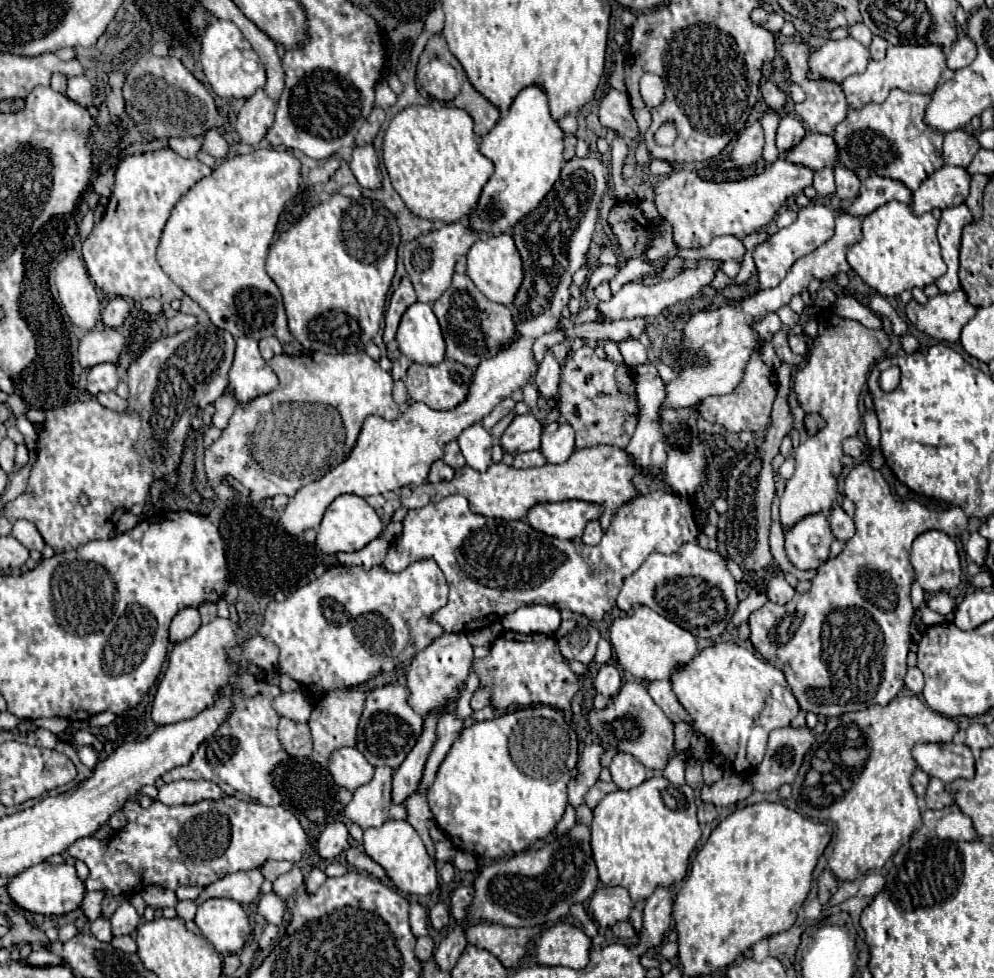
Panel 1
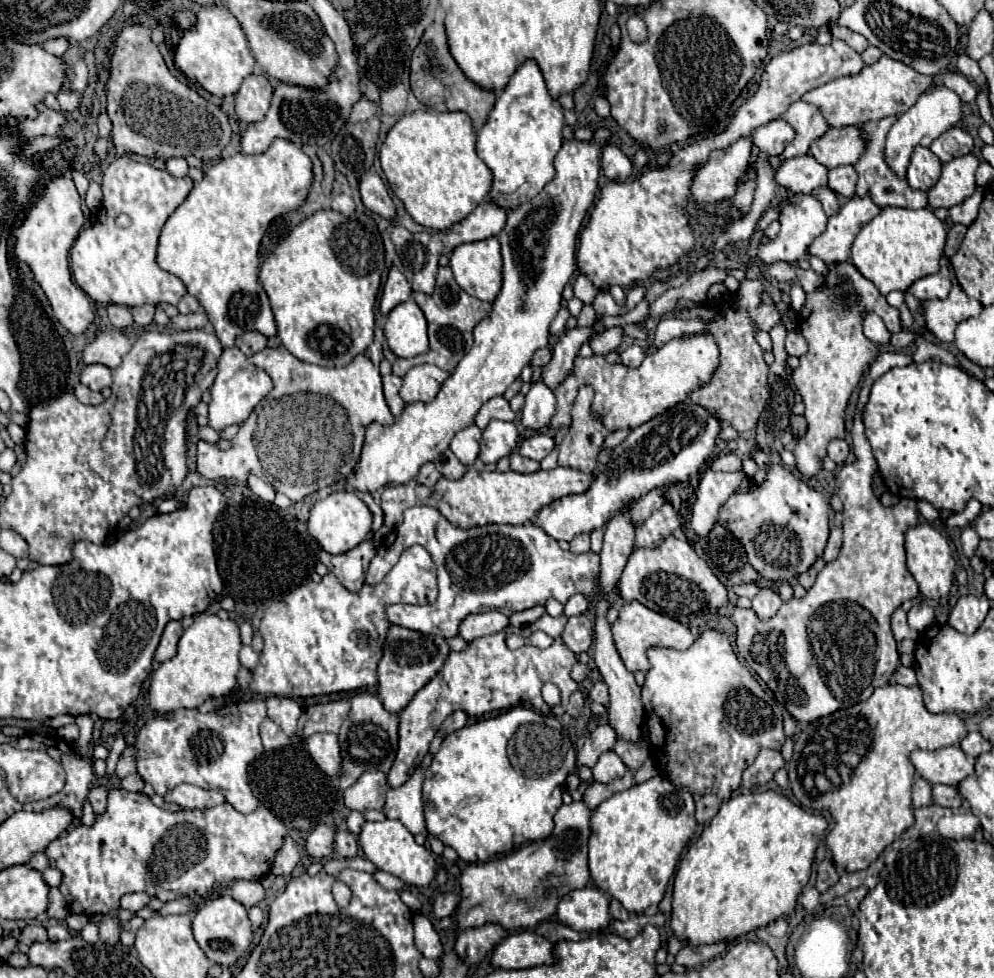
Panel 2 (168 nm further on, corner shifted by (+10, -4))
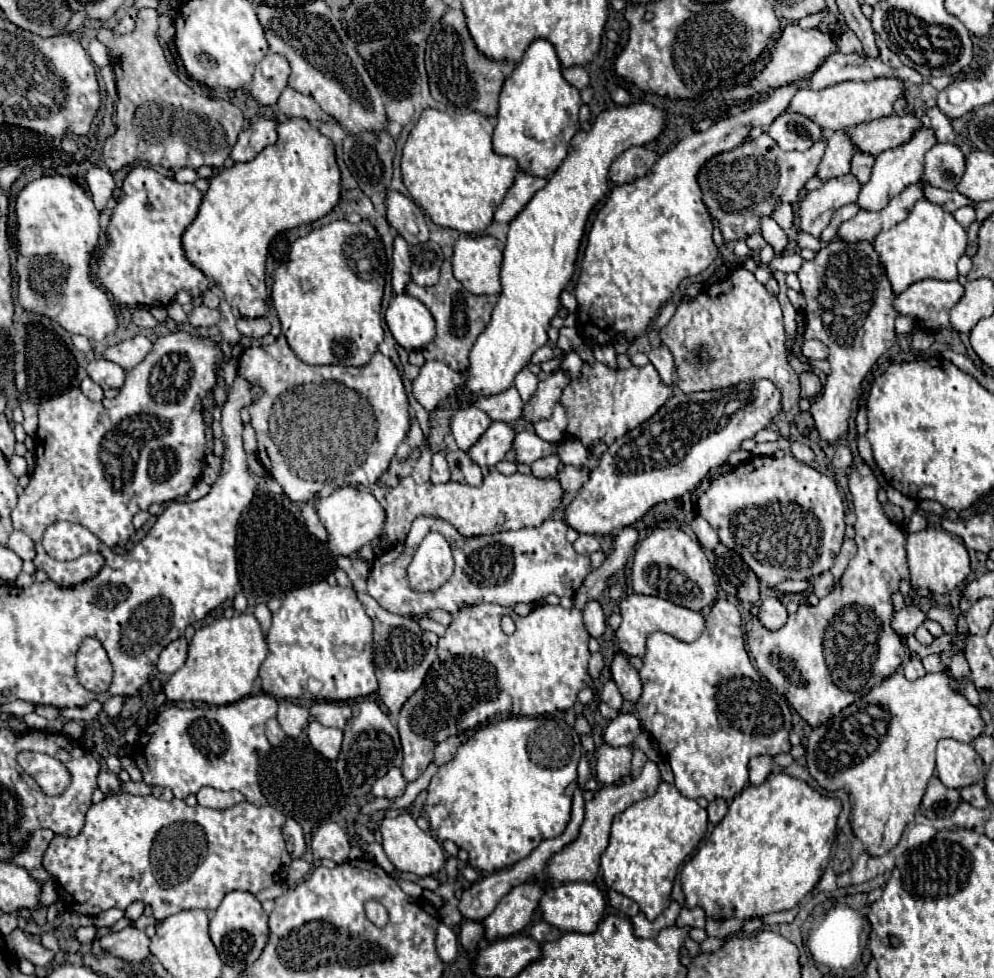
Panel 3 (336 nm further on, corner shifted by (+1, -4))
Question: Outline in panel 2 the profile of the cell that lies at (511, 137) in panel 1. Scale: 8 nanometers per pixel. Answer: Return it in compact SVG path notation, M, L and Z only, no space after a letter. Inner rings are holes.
M526 59L502 89L488 121L478 131L478 157L494 173L490 199L506 209L514 209L522 201L536 197L544 185L554 179L556 171L552 161L562 145L562 127L562 105L548 93L538 63L534 59Z

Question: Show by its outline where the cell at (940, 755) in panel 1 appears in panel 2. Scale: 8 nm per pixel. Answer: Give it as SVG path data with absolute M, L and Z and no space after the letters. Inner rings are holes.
M956 745L942 747L936 751L918 749L910 755L910 759L916 771L932 785L944 783L956 787L964 777L974 773L974 759L968 761L966 753Z

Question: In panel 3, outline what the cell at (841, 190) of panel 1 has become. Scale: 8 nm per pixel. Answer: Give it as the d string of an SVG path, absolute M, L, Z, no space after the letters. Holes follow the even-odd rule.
M855 153L851 159L851 173L855 175L855 179L865 185L871 177L871 169L873 169L875 157L873 155L865 155L865 153Z

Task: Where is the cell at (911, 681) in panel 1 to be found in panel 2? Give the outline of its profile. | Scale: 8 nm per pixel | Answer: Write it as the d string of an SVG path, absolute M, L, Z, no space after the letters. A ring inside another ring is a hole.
M900 665L894 673L894 681L900 685L916 685L916 673L912 667L904 667Z

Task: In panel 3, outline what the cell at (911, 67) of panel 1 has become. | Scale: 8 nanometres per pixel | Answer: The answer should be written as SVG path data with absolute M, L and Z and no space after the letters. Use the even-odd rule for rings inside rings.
M879 77L873 81L843 81L821 91L801 89L791 99L791 111L809 117L817 123L825 133L835 133L839 129L851 129L859 123L889 117L895 111L895 101L899 97L907 97L907 85L899 77Z

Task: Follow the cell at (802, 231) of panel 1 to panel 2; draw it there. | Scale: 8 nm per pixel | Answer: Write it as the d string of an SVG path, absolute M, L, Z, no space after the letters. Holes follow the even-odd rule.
M794 193L790 195L784 203L782 203L782 211L780 211L780 233L776 235L776 239L772 239L770 243L766 245L760 245L758 249L758 257L766 263L774 263L774 261L788 261L788 263L794 263L802 257L808 255L808 247L810 243L820 235L824 233L826 229L826 213L822 209L822 203L814 197L814 195L804 195L804 193Z

